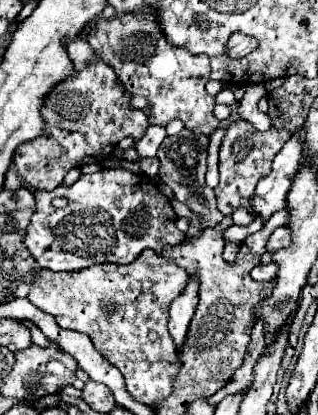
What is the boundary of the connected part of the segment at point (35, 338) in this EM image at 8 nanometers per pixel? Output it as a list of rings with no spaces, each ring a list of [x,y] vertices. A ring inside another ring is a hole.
[[[18,320],[18,322],[23,323],[31,333],[31,339],[33,343],[40,347],[48,347],[50,340],[29,320]]]

